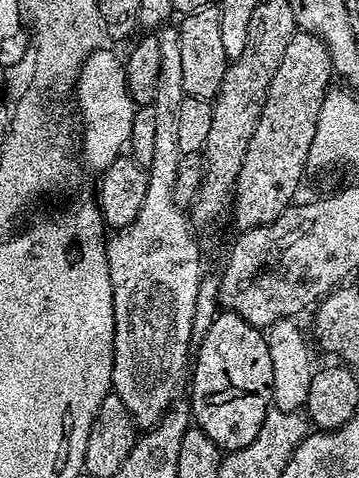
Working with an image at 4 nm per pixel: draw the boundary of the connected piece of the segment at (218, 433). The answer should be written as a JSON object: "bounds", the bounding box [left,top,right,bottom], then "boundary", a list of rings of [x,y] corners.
{"bounds":[191,311,273,451],"boundary":[[[228,311],[218,312],[211,323],[211,331],[195,349],[195,360],[191,365],[191,381],[193,377],[193,397],[191,396],[191,417],[196,428],[201,429],[217,444],[222,451],[232,451],[247,447],[255,435],[259,435],[259,427],[263,427],[263,419],[271,408],[271,386],[273,383],[273,364],[271,351],[267,351],[265,333],[248,325],[242,317]]]}

